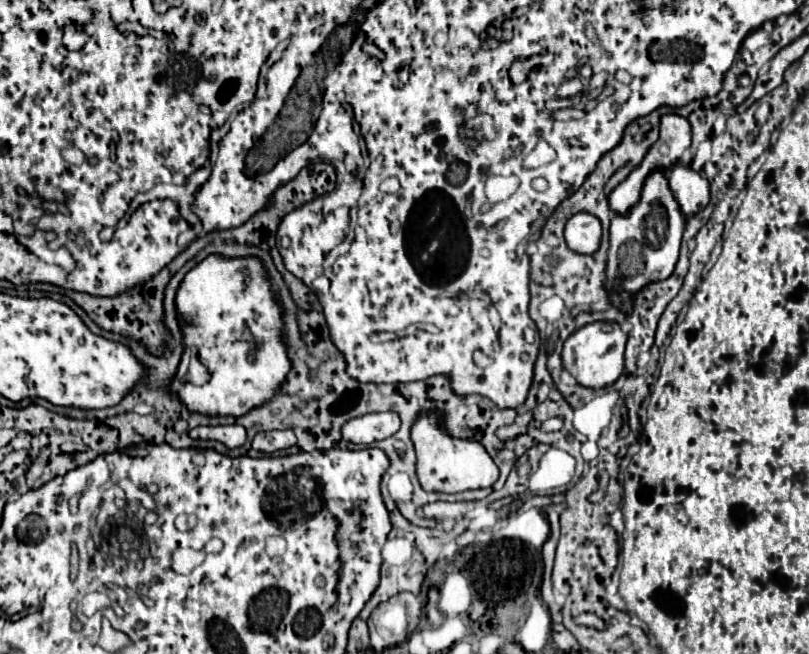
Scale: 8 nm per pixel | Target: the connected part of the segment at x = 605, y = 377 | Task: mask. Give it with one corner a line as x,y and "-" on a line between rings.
589,323
575,331
563,345
561,361
563,369
569,371
575,381
589,389
603,389
613,385
623,373
623,351
625,351
627,335
621,331
617,323

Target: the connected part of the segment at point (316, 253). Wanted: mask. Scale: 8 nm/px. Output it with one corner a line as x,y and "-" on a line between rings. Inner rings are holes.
311,201
303,205
301,209
291,211
289,215
283,217
279,231
277,231
277,249
283,257
283,263
287,271
291,271
295,277
299,277
305,285
311,285
311,281
323,273
323,259
335,245
339,245
345,239
347,227
349,227
349,209
339,207
331,211
329,215
323,215
321,211
321,201

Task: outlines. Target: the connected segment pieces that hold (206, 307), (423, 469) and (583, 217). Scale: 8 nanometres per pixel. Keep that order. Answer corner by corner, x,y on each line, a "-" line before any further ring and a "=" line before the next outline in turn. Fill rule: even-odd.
209,255
203,263
187,273
177,291
175,303
185,335
185,355
177,377
171,383
171,391
181,397
189,411
241,417
253,407
267,403
279,391
291,363
287,359
281,327
277,327
279,309
273,301
271,285
259,259
223,259
-
243,269
249,271
247,281
-
253,341
263,341
263,347
257,349
257,359
251,363
247,361
247,353
-
191,347
199,349
199,359
211,373
211,379
203,385
183,383
=
425,413
415,421
415,425
411,427
411,439
417,451
417,477
425,491
459,493
467,489
481,489
491,487
499,477
499,469
491,461
483,445
471,439
449,437
443,431
441,417
437,413
=
577,213
565,225
567,245
581,255
593,255
601,241
601,223
595,215

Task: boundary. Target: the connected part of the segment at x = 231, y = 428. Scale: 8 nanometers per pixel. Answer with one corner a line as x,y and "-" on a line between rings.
241,425
198,426
189,431
193,439
221,441
229,449
241,447
245,443
245,429

